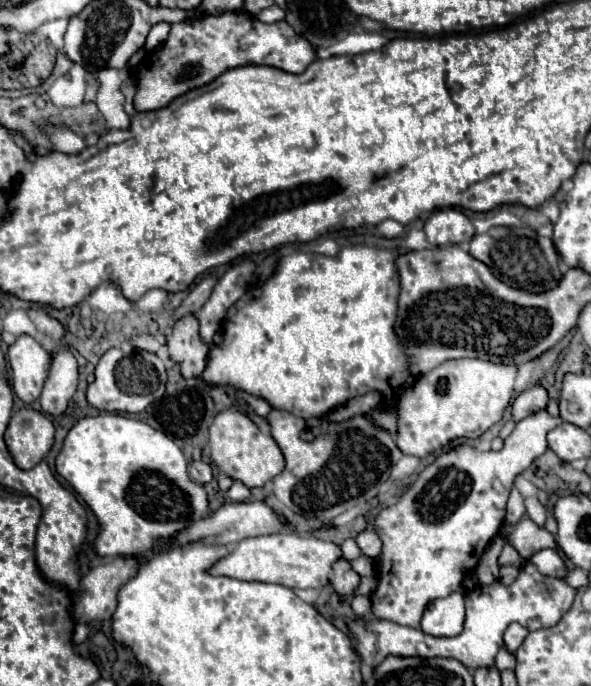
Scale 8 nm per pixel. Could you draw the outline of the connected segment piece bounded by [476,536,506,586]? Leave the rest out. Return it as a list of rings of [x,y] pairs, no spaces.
[[[496,536],[488,544],[488,548],[484,550],[484,556],[480,558],[480,564],[476,568],[476,574],[478,574],[478,580],[480,580],[482,586],[484,584],[494,584],[498,580],[498,570],[500,570],[498,556],[500,556],[500,552],[502,552],[504,546],[506,546],[504,540],[500,540],[500,536]]]

